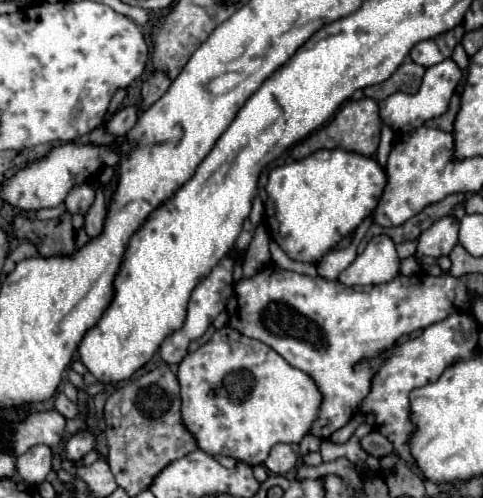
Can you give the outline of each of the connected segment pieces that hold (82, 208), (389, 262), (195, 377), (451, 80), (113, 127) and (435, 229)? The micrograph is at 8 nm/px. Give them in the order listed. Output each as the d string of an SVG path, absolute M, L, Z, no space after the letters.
M84 183L82 187L74 187L74 191L70 191L70 195L64 199L64 205L68 213L84 215L92 205L92 201L94 201L94 189Z
M374 237L364 253L360 253L338 277L340 283L352 285L380 285L398 275L398 255L390 237Z
M232 327L218 329L206 345L188 353L178 365L178 381L182 417L198 439L200 449L208 455L230 455L252 467L264 463L274 445L300 443L302 437L310 433L310 423L318 419L318 407L322 405L322 393L310 375L288 365L272 347L250 339Z
M444 59L442 63L434 65L434 67L428 67L426 73L424 73L424 79L422 79L422 85L418 89L416 95L404 95L404 93L394 93L390 97L386 97L382 103L380 103L380 117L382 117L382 123L386 127L390 127L392 131L412 131L416 127L420 127L422 123L430 121L430 119L436 119L440 115L444 115L448 111L448 105L450 105L450 97L454 95L458 83L462 79L462 71L460 67L454 63L454 59Z
M126 107L122 109L120 113L116 113L108 123L106 123L106 129L112 133L112 135L124 135L126 131L130 131L134 127L138 119L138 109L136 107Z
M446 215L438 219L438 223L422 231L416 255L442 257L448 255L456 243L458 243L458 221L452 215Z

